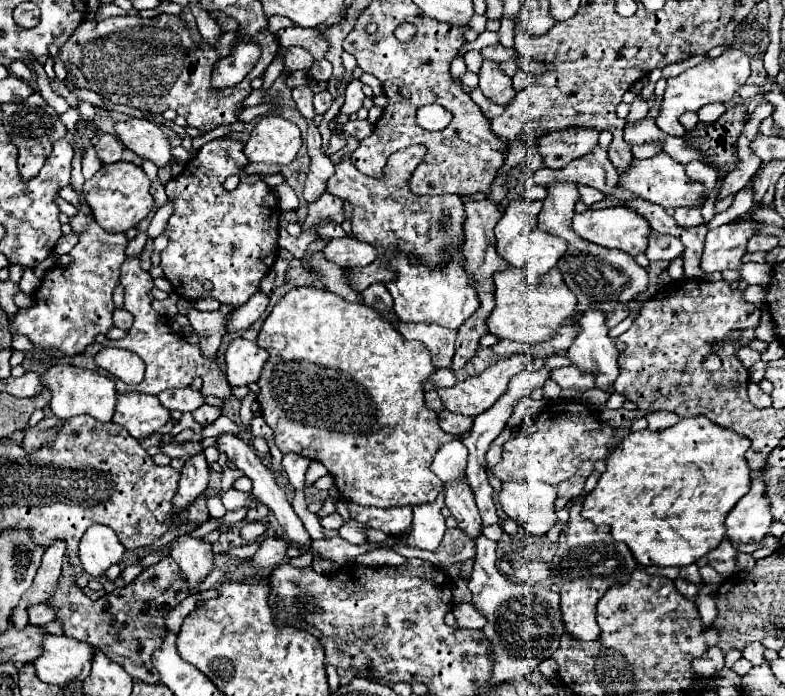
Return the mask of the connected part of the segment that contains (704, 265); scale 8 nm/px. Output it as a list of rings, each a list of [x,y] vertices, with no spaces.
[[[739,216],[739,220],[741,226],[725,224],[721,228],[709,230],[699,264],[705,274],[741,270],[741,256],[745,254],[745,244],[755,234],[757,222],[749,220],[749,216]]]

